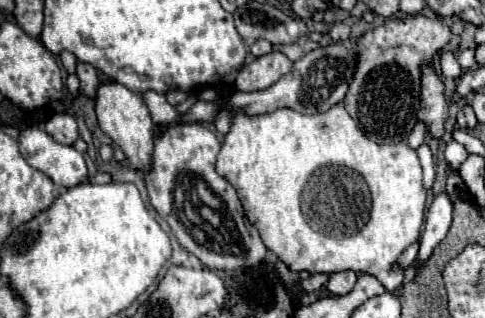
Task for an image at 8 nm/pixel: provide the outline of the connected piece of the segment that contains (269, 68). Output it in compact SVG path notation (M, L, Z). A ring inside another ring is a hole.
M273 50L271 54L259 56L251 64L245 64L239 70L235 88L239 88L241 92L263 90L263 88L275 84L283 74L287 74L291 70L291 66L293 66L293 62L285 54Z

